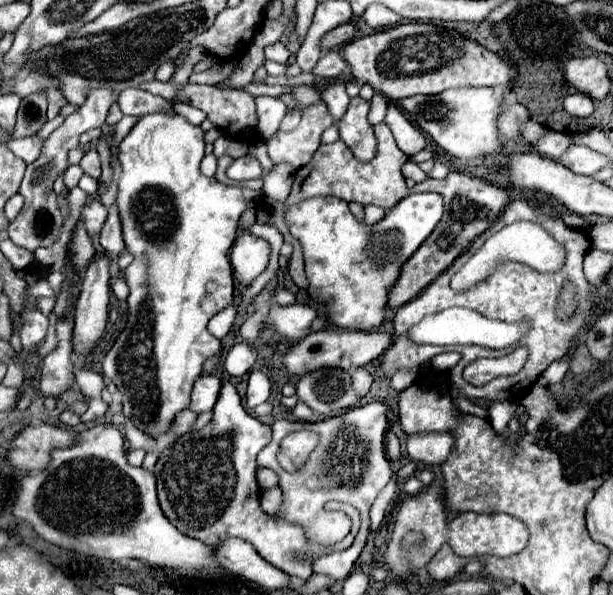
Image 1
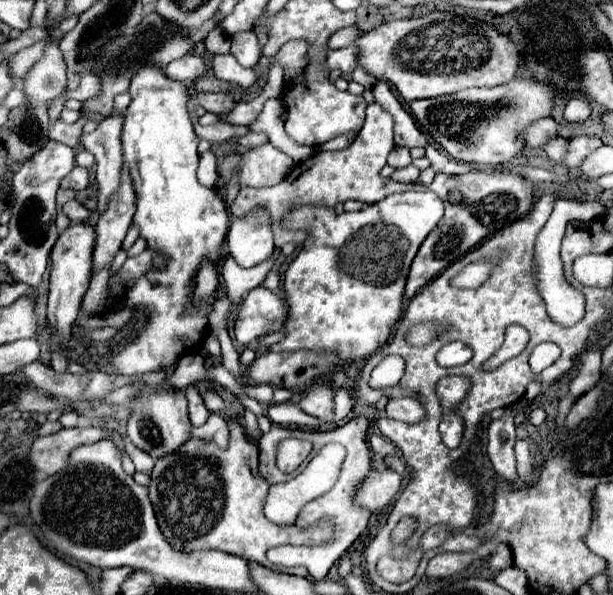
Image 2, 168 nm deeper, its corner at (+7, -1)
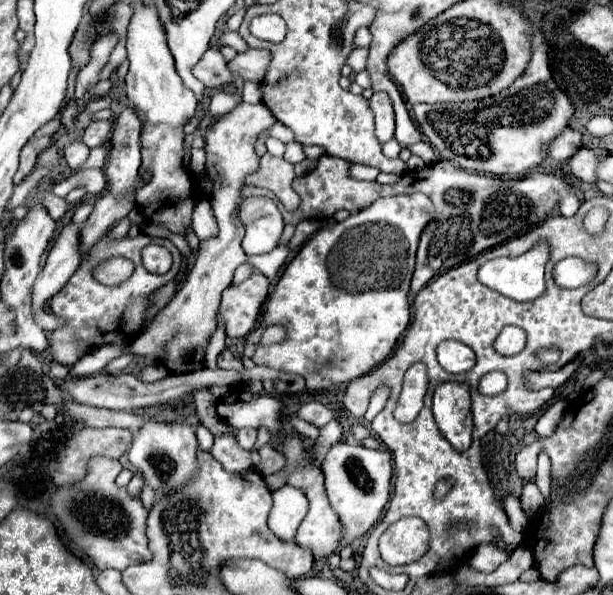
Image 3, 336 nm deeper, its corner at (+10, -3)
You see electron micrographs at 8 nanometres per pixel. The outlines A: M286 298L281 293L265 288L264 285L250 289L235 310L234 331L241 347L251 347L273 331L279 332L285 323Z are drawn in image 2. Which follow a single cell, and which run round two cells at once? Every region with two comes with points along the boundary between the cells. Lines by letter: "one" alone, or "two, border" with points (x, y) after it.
A: one

